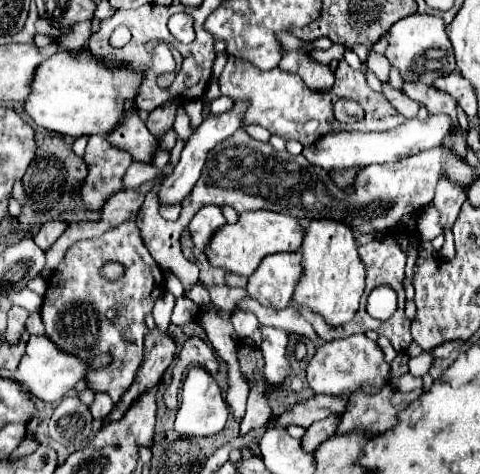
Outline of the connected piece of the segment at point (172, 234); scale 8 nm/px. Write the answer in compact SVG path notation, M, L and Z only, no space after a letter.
M163 179L160 180L147 194L138 211L136 224L140 230L142 240L145 242L145 246L147 246L147 250L153 254L153 258L159 262L159 266L171 270L171 272L181 280L183 292L189 294L191 284L195 284L195 282L199 280L199 270L197 270L197 266L195 266L193 262L189 262L189 260L183 256L183 252L181 252L181 248L179 248L179 238L181 238L181 232L183 232L183 226L179 224L179 220L177 220L177 222L167 221L159 213L157 193L162 182Z

